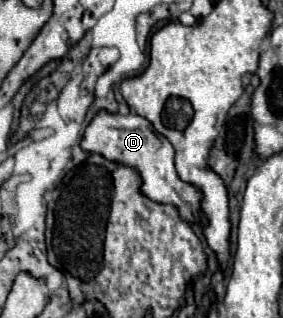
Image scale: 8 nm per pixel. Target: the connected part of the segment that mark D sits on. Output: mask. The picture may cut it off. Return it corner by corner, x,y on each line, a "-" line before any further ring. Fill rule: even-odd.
99,110
97,116
85,128
81,148
87,152
103,154
103,156
107,156
107,160
115,160
119,164
137,168
143,178
145,196
149,196
155,202
175,204
187,222
199,220
201,194
191,184
185,184
179,180
179,176
175,172
175,164
173,164
175,150
173,150
171,142
165,136
159,136
143,116
139,116
135,112
123,116
123,114
111,114
107,110

